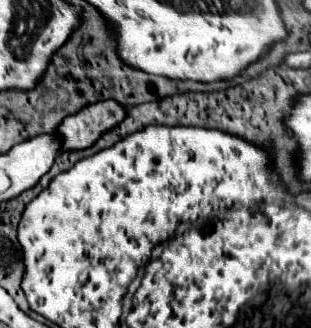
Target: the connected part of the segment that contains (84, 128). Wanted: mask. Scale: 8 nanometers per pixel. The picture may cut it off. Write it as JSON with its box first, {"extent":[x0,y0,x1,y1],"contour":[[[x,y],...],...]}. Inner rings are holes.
{"extent":[57,100,127,148],"contour":[[[101,100],[99,104],[89,104],[73,116],[67,116],[59,124],[57,134],[63,136],[63,148],[87,148],[99,140],[99,136],[115,124],[119,124],[127,114],[127,108],[117,100]]]}

